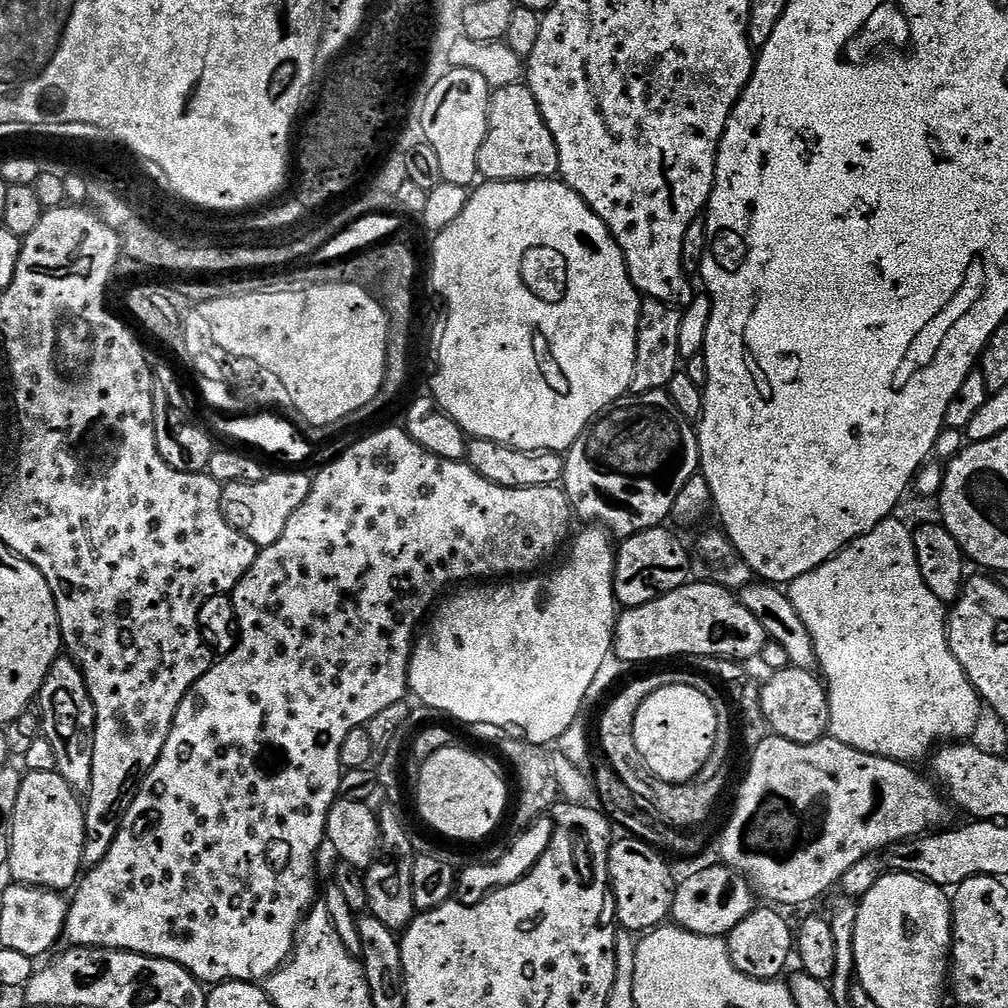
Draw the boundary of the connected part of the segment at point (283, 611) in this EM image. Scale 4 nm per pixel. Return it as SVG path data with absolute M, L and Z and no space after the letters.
M403 427L384 428L381 432L372 432L369 436L362 437L357 444L350 445L337 460L331 460L329 459L312 476L312 492L306 498L306 502L302 502L302 506L298 506L298 510L294 510L286 530L282 530L282 538L278 538L278 542L274 542L274 546L257 551L254 566L250 566L250 570L236 583L236 588L230 593L233 608L236 611L236 621L239 624L239 639L236 642L236 648L228 655L221 655L213 663L212 669L206 674L202 674L202 678L198 678L198 682L194 682L191 690L184 695L182 702L178 706L178 714L174 718L170 734L166 738L166 746L162 746L162 754L158 758L158 762L154 762L154 766L146 773L144 779L140 781L134 795L131 797L129 806L124 811L123 818L120 819L120 828L116 831L116 837L110 846L110 850L104 855L102 862L91 865L83 873L79 883L75 885L74 891L71 893L73 896L70 896L68 917L64 923L63 935L66 937L66 940L68 938L69 941L67 943L69 945L78 948L117 948L123 952L137 952L143 956L153 956L154 958L162 958L170 962L178 962L178 966L182 966L191 976L196 977L197 980L208 986L223 984L229 980L247 980L249 982L263 982L267 980L276 971L278 965L286 963L288 957L291 956L292 949L296 947L296 929L299 928L301 920L304 919L308 909L312 907L318 896L318 890L316 894L316 880L312 877L312 871L316 868L316 851L319 850L320 843L323 845L326 840L328 815L332 805L336 803L340 791L340 777L342 775L340 751L342 750L342 742L346 739L346 734L350 730L367 726L376 714L380 714L387 707L403 701L409 695L408 663L412 657L414 637L417 635L416 623L423 618L424 611L428 607L431 609L437 603L436 595L447 584L456 584L459 580L480 582L483 581L480 580L483 576L492 576L488 578L508 578L513 574L532 574L532 571L539 564L546 563L559 550L560 543L564 539L566 539L565 541L569 539L568 523L574 520L574 513L572 511L572 503L569 502L568 495L564 493L563 487L507 488L506 486L498 486L494 482L482 478L482 474L475 472L467 462L447 460L446 458L438 458L434 454L430 454L425 448L418 446L418 442L410 439Z

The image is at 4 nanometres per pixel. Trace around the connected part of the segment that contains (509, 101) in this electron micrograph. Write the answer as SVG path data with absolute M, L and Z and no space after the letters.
M521 82L495 89L488 97L488 129L482 142L482 150L478 150L479 175L485 181L494 180L547 180L555 177L560 171L558 146L554 142L554 134L546 126L540 113L534 94Z

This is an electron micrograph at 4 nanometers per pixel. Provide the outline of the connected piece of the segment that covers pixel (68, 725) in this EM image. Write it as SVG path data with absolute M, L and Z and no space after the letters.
M59 656L40 688L38 708L42 712L40 730L54 751L56 771L77 793L85 793L93 778L94 734L96 733L96 711L84 673L76 661L69 656Z

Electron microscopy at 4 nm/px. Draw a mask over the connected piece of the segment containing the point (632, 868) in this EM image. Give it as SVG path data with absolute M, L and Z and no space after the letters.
M617 839L608 849L610 896L614 901L614 908L616 904L615 923L621 929L624 927L632 932L647 934L669 919L674 879L672 880L672 872L668 869L669 861L657 849L650 847L645 840L623 839Z

